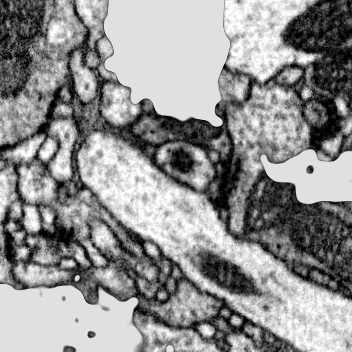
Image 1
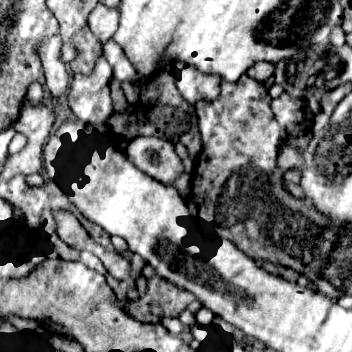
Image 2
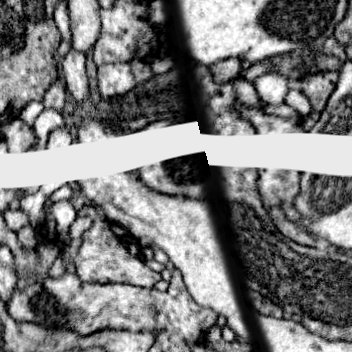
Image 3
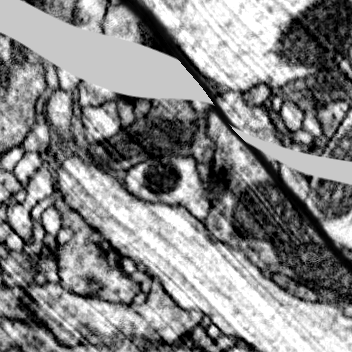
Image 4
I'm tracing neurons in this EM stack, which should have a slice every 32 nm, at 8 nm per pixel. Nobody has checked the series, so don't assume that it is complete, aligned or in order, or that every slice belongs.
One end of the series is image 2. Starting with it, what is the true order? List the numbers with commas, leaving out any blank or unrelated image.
2, 1, 4, 3

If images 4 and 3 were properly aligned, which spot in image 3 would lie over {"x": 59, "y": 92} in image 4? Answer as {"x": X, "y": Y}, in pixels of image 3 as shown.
{"x": 74, "y": 49}

